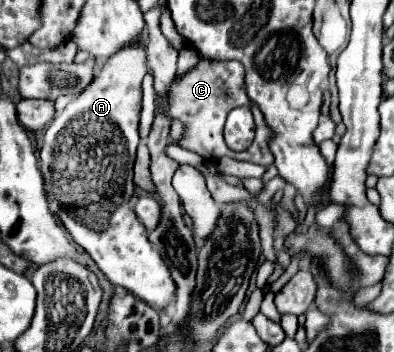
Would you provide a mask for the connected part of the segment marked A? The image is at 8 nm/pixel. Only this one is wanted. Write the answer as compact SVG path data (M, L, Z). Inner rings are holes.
M144 36L112 54L94 82L46 128L40 148L40 172L46 182L50 210L54 214L68 212L76 218L68 220L64 226L106 278L130 290L156 310L166 310L176 300L176 284L160 254L148 242L146 228L128 206L134 194L132 166L140 142L140 84L146 70Z

